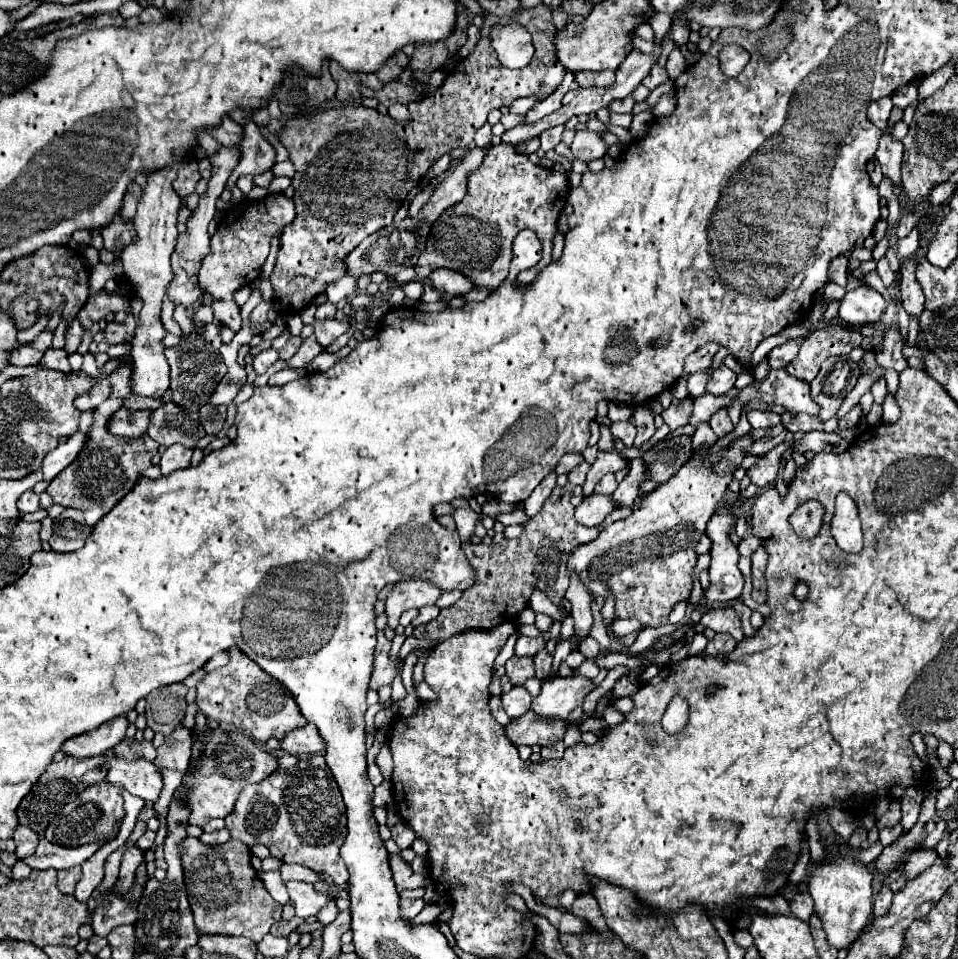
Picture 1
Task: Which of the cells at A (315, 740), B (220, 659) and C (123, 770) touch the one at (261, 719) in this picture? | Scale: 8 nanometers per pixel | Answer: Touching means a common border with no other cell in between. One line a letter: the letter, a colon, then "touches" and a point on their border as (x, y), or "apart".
A: touches (293, 729)
B: touches (223, 665)
C: apart

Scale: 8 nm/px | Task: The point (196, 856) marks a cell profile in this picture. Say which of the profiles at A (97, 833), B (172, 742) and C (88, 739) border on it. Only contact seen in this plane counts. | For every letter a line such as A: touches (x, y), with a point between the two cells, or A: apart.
A: apart
B: apart
C: apart

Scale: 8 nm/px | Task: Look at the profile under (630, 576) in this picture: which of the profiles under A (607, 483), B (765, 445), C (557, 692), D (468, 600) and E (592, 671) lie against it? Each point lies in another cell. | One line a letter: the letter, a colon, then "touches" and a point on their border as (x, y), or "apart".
A: apart
B: touches (748, 447)
C: apart
D: touches (574, 548)
E: apart

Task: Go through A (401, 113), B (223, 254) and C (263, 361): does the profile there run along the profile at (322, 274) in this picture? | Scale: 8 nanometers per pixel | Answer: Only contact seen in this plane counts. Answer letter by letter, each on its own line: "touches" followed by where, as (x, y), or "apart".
A: touches (398, 119)
B: touches (293, 219)
C: apart

